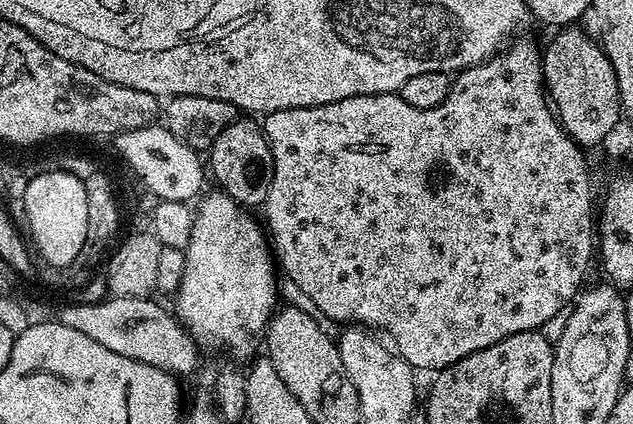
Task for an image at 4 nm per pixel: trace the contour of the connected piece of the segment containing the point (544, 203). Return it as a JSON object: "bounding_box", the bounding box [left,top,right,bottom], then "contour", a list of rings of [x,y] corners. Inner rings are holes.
{"bounding_box":[263,41,595,371],"contour":[[[516,41],[512,42],[512,44],[514,43],[513,46],[510,44],[508,47],[502,48],[488,61],[483,61],[480,65],[472,65],[469,69],[462,69],[460,73],[456,74],[449,86],[447,99],[443,99],[443,103],[439,103],[439,107],[416,109],[411,107],[411,103],[404,101],[397,93],[376,93],[375,95],[359,95],[351,99],[327,103],[326,105],[312,105],[306,109],[284,109],[283,111],[266,113],[263,117],[265,138],[273,156],[273,178],[269,184],[263,212],[265,212],[266,218],[264,217],[264,220],[267,222],[268,234],[271,236],[272,244],[275,246],[275,257],[279,262],[280,272],[311,298],[312,302],[315,303],[316,312],[326,322],[357,322],[370,330],[378,331],[377,329],[382,329],[383,332],[389,333],[390,338],[388,337],[388,340],[391,342],[397,356],[402,357],[414,371],[421,371],[421,369],[443,370],[451,363],[459,363],[459,359],[463,359],[475,351],[483,351],[483,347],[491,347],[511,335],[531,333],[545,327],[541,325],[547,324],[565,304],[568,306],[578,296],[579,290],[582,288],[581,280],[584,279],[585,272],[589,269],[589,260],[592,257],[594,260],[595,257],[595,197],[593,201],[593,193],[589,190],[589,165],[585,162],[584,155],[581,154],[584,153],[582,146],[576,145],[570,139],[567,131],[558,121],[556,112],[551,108],[551,102],[545,88],[545,76],[541,70],[542,50],[540,48],[536,49],[529,41]]]}

